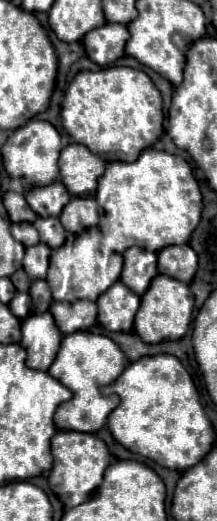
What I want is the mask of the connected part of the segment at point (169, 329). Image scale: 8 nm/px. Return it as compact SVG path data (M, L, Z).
M158 274L150 282L146 294L140 298L140 308L134 320L134 332L148 344L156 344L164 340L178 340L188 332L188 326L192 322L192 312L194 312L194 298L188 284L176 278Z

